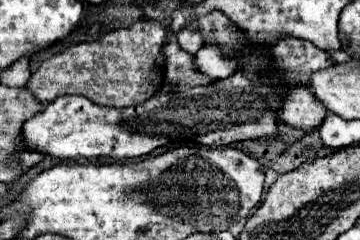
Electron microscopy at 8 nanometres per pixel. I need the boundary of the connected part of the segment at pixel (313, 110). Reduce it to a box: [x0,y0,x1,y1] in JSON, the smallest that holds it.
[278,85,328,129]

